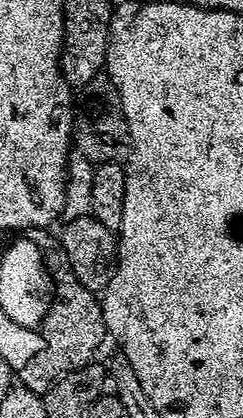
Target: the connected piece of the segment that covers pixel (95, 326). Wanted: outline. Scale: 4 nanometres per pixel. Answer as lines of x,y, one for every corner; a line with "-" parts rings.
32,228
29,237
43,252
43,261
53,281
54,300
44,317
41,333
44,338
46,352
41,356
43,368
30,366
21,372
22,387
31,392
45,393
59,379
61,374
76,372
79,368
92,363
96,359
95,351
103,344
103,336
108,335
107,327
103,325
103,305
96,293
88,290
73,274
69,266
69,258
65,254
62,243
51,237
50,231

